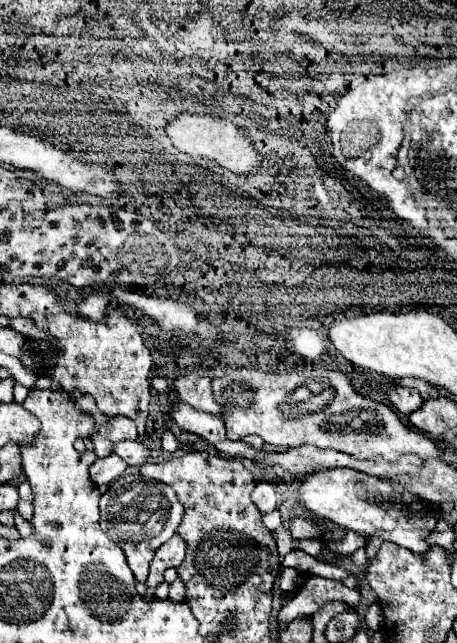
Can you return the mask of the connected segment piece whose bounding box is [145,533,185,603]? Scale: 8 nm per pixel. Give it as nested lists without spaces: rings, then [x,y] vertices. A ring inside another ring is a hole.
[[[175,533],[165,545],[161,545],[157,549],[157,555],[153,557],[153,563],[151,563],[151,573],[147,577],[147,595],[145,595],[145,601],[155,601],[155,595],[153,591],[157,589],[159,583],[163,583],[163,571],[167,567],[177,567],[181,565],[181,561],[185,559],[185,541]]]

